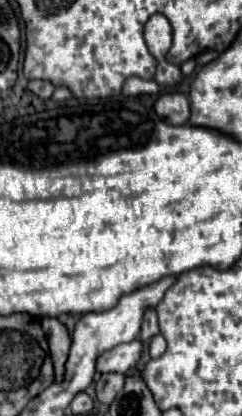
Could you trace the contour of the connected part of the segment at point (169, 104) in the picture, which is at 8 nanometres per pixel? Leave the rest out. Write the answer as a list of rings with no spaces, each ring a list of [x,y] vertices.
[[[179,92],[163,94],[155,102],[155,112],[157,112],[159,118],[165,118],[169,124],[187,124],[189,100]]]

